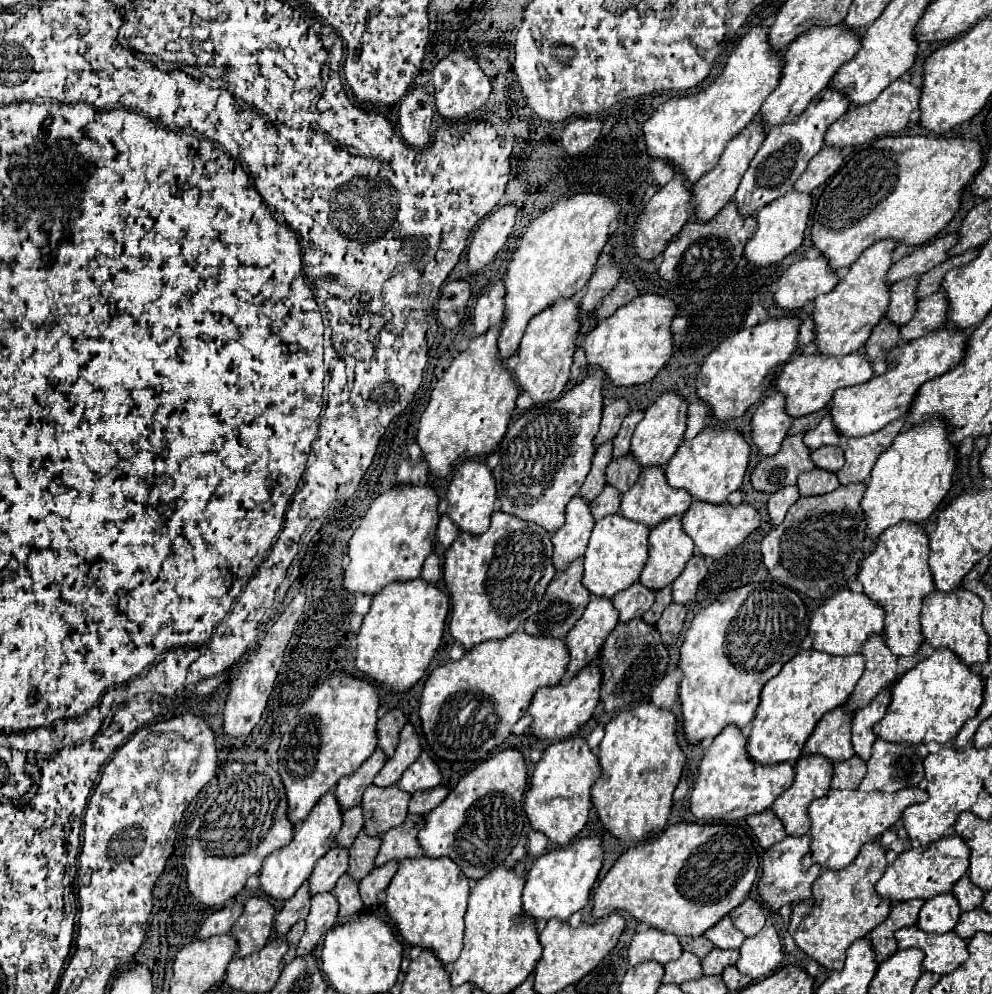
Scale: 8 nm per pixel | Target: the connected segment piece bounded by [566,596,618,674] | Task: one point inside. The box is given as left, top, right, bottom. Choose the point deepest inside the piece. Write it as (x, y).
(584, 641)

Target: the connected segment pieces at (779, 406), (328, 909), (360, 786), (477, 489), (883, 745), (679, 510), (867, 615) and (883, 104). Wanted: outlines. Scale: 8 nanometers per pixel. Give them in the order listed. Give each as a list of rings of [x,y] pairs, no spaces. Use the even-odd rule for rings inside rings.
[[[770,392],[752,418],[752,436],[760,454],[776,454],[792,422],[794,418],[784,412],[784,396],[778,396],[778,392]]]
[[[322,892],[312,896],[312,908],[306,918],[306,932],[300,938],[298,954],[312,952],[318,940],[336,924],[338,920],[338,900],[332,892]]]
[[[378,748],[356,772],[352,772],[352,774],[338,780],[336,798],[338,798],[340,806],[342,806],[342,810],[348,810],[352,806],[360,804],[360,796],[364,794],[364,788],[368,784],[372,784],[374,776],[380,772],[384,762],[386,762],[386,756]]]
[[[476,458],[466,460],[454,474],[450,486],[448,486],[448,510],[446,514],[460,526],[462,532],[470,534],[482,534],[490,526],[490,514],[494,512],[496,502],[496,484],[494,484],[492,470],[486,462],[480,462]]]
[[[876,740],[872,756],[868,760],[868,774],[860,784],[860,790],[886,790],[896,792],[900,788],[918,786],[924,778],[924,758],[928,748],[924,744],[892,744]]]
[[[644,468],[640,472],[638,482],[622,496],[622,506],[620,506],[620,514],[628,520],[634,522],[642,522],[646,526],[656,526],[660,524],[660,520],[668,518],[668,516],[682,516],[688,506],[692,502],[692,496],[688,496],[688,492],[684,492],[684,488],[676,490],[668,484],[666,476],[664,476],[664,468]]]
[[[838,590],[830,598],[826,598],[816,614],[810,620],[808,634],[812,638],[812,648],[834,654],[834,656],[848,656],[860,652],[862,644],[870,634],[880,634],[884,630],[886,612],[880,604],[876,604],[872,598],[868,598],[864,592],[852,592],[852,590]]]
[[[896,80],[876,100],[864,106],[850,108],[844,116],[840,116],[840,120],[830,124],[826,130],[826,144],[846,148],[846,146],[864,144],[874,136],[882,138],[888,134],[896,134],[908,124],[910,114],[918,108],[918,102],[920,102],[920,88],[916,88],[910,80]]]

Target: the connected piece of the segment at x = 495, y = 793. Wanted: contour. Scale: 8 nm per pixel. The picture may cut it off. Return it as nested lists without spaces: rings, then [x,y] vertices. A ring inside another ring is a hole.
[[[516,748],[496,752],[462,776],[448,798],[426,816],[424,828],[418,832],[418,842],[426,856],[452,858],[470,880],[478,880],[490,872],[512,852],[526,826],[526,776],[524,756]]]

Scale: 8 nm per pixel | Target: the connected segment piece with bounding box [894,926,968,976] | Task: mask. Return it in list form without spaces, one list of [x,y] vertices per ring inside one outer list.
[[[912,926],[900,928],[894,938],[900,950],[920,948],[926,954],[922,962],[924,970],[936,972],[940,976],[960,968],[968,960],[968,942],[956,936],[954,930],[946,934],[926,934],[924,930]]]

